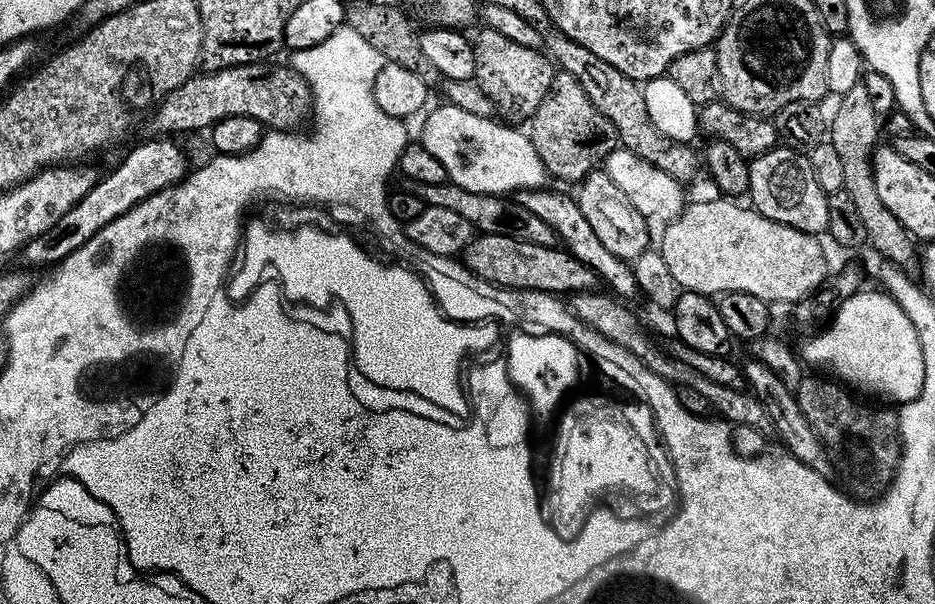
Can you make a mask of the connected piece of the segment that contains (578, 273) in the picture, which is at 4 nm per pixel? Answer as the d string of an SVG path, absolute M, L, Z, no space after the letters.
M476 234L465 246L462 253L462 263L479 279L495 284L499 288L516 289L518 291L542 291L553 294L575 294L590 292L597 287L598 277L594 269L578 262L578 258L565 252L563 247L534 246L534 242L518 242L518 238L502 238L502 234Z

